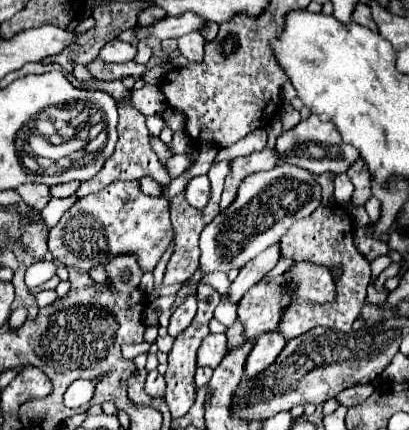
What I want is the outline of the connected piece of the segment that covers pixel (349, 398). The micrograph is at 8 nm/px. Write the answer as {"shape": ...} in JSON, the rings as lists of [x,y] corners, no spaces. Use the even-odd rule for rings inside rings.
{"shape":[[[356,385],[352,389],[344,389],[344,393],[338,393],[336,399],[340,401],[340,405],[346,405],[346,407],[352,407],[360,401],[366,401],[368,395],[374,391],[372,385]]]}

